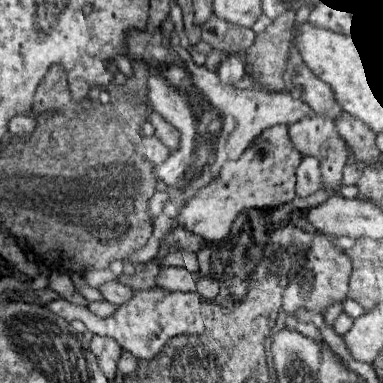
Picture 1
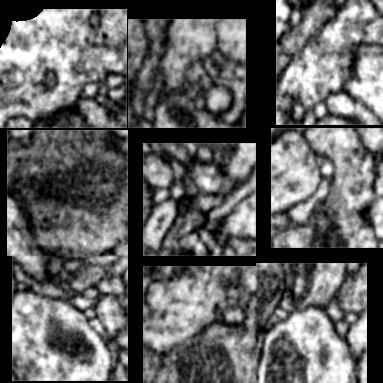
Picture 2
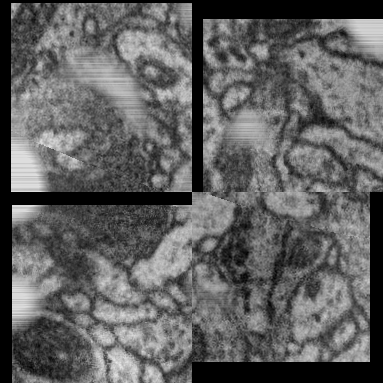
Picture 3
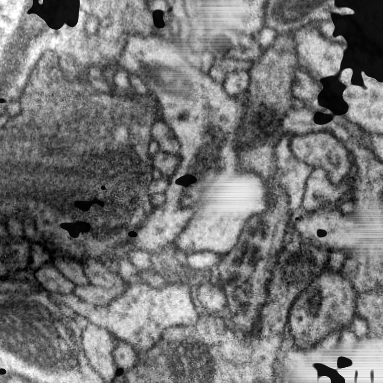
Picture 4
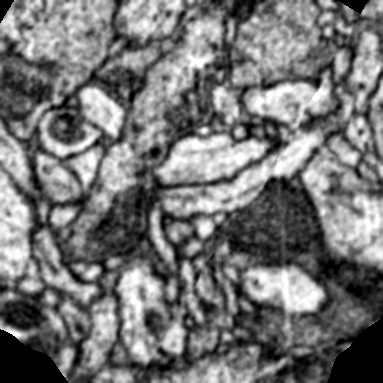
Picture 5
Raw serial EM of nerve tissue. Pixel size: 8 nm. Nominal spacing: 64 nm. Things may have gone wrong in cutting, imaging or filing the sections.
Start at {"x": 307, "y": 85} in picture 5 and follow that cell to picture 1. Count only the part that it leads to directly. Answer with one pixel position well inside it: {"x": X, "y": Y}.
{"x": 143, "y": 326}

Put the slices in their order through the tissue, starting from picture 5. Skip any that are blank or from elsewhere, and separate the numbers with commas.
5, 3, 4, 1, 2

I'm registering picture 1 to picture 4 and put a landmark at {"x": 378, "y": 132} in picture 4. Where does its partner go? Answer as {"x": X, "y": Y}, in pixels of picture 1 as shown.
{"x": 372, "y": 121}

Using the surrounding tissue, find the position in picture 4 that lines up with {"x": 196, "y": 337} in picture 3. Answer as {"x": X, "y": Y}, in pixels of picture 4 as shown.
{"x": 197, "y": 353}

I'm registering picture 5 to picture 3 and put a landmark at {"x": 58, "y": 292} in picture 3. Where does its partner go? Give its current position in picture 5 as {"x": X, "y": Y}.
{"x": 375, "y": 193}

